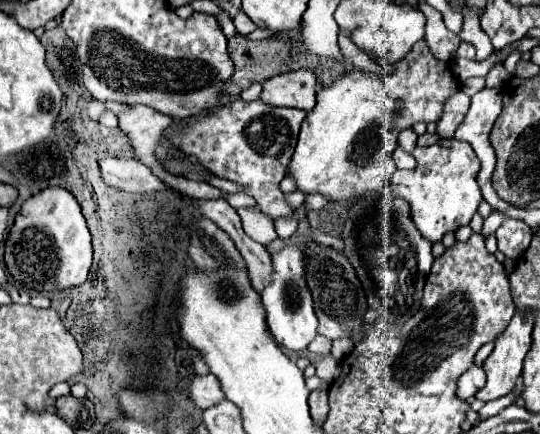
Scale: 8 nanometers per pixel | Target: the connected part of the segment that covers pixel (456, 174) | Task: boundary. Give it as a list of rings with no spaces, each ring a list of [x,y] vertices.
[[[454,138],[440,140],[426,148],[414,148],[412,156],[416,158],[418,166],[414,170],[396,170],[390,178],[390,188],[384,194],[384,200],[406,200],[410,206],[412,222],[416,222],[420,234],[434,244],[440,242],[444,234],[456,232],[460,226],[466,226],[476,214],[476,208],[482,202],[482,194],[476,182],[480,160],[466,142]]]

